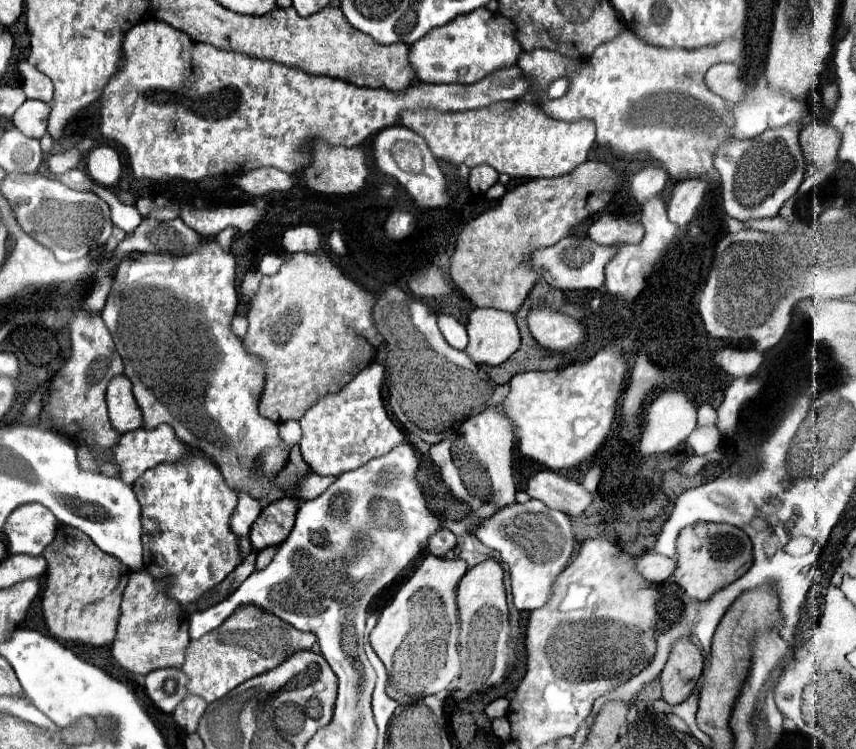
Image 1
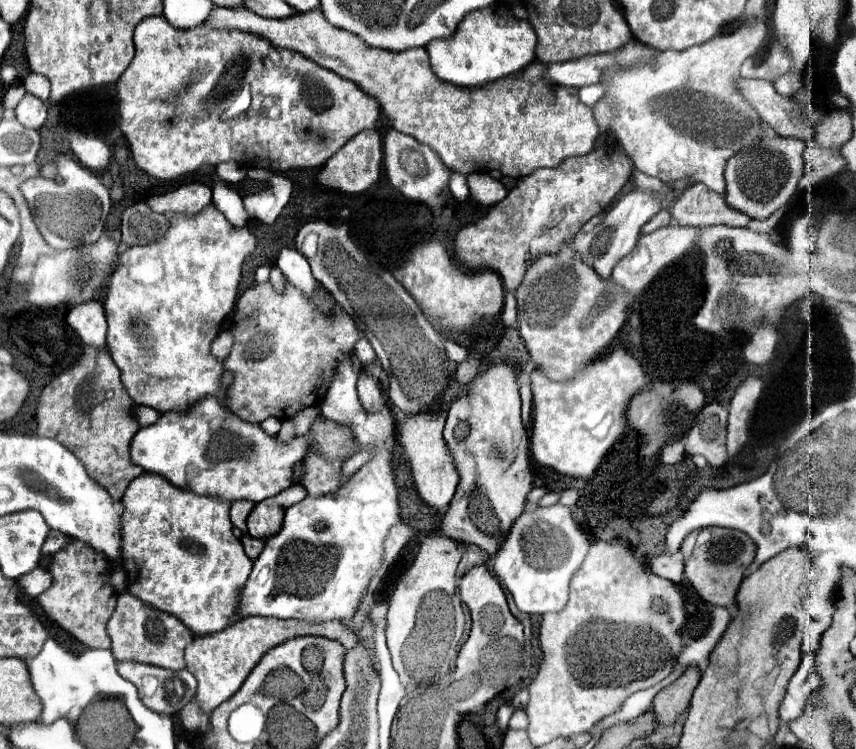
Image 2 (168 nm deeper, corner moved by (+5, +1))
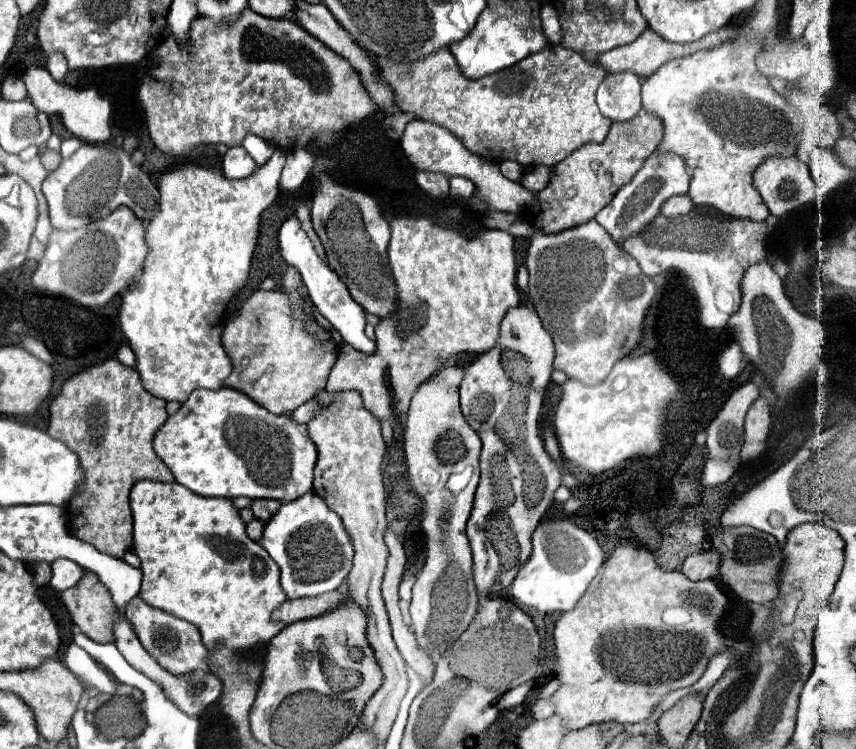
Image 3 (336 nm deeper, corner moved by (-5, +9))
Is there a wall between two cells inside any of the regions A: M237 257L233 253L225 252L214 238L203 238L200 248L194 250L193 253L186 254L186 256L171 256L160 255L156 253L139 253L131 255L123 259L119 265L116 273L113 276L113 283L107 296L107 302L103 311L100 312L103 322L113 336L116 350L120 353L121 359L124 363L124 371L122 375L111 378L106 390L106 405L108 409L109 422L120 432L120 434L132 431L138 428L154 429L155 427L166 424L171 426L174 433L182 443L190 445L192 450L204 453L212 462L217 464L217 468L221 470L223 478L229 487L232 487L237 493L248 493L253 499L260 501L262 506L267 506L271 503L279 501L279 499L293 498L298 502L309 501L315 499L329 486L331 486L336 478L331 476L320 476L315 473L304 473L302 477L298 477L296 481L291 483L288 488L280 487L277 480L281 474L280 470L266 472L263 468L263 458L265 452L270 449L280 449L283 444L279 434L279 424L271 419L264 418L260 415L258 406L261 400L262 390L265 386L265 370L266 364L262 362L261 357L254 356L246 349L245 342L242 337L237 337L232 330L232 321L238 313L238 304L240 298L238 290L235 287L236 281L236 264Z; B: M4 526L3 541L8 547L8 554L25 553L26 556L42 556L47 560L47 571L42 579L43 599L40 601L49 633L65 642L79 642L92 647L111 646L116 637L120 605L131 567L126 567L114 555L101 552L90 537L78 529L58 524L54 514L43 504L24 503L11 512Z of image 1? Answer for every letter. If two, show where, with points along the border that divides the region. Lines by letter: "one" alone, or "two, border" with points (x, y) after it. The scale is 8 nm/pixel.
A: two, border (123, 374), (130, 381), (132, 396), (141, 414), (142, 427)
B: two, border (58, 524), (52, 540), (41, 552), (42, 555)

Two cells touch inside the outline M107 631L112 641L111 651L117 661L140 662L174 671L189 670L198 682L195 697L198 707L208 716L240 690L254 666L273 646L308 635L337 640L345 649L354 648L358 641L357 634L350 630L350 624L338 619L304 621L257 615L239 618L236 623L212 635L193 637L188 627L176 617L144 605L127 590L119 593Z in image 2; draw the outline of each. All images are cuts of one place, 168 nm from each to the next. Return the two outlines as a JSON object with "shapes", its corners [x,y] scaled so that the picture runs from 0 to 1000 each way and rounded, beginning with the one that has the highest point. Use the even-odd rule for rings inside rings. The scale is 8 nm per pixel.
{"shapes":[[[[148,788],[139,792],[136,810],[125,833],[130,869],[137,883],[157,883],[195,895],[217,893],[216,868],[227,850],[220,837],[194,817],[168,808]]],[[[287,822],[248,848],[227,850],[225,857],[217,864],[217,893],[231,911],[229,936],[231,944],[245,956],[252,945],[265,937],[280,921],[284,911],[306,876],[319,862],[329,860],[349,849],[377,849],[386,854],[394,854],[403,864],[411,866],[417,860],[417,846],[409,841],[409,833],[395,826],[380,829],[355,829],[347,825],[328,826],[312,822]]]]}

